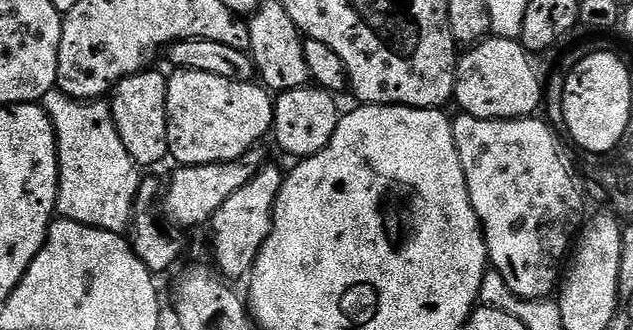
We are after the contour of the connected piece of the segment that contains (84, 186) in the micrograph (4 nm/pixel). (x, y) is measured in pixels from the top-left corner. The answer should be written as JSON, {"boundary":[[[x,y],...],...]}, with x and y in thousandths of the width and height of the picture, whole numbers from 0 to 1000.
{"boundary":[[[93,267],[77,273],[65,309],[68,330],[84,373],[93,473],[93,588],[87,618],[95,661],[120,670],[148,694],[164,694],[190,712],[202,703],[213,594],[223,545],[221,503],[197,458],[191,409],[185,409],[185,373],[179,373],[174,315],[167,303],[123,306],[103,288]]]}

